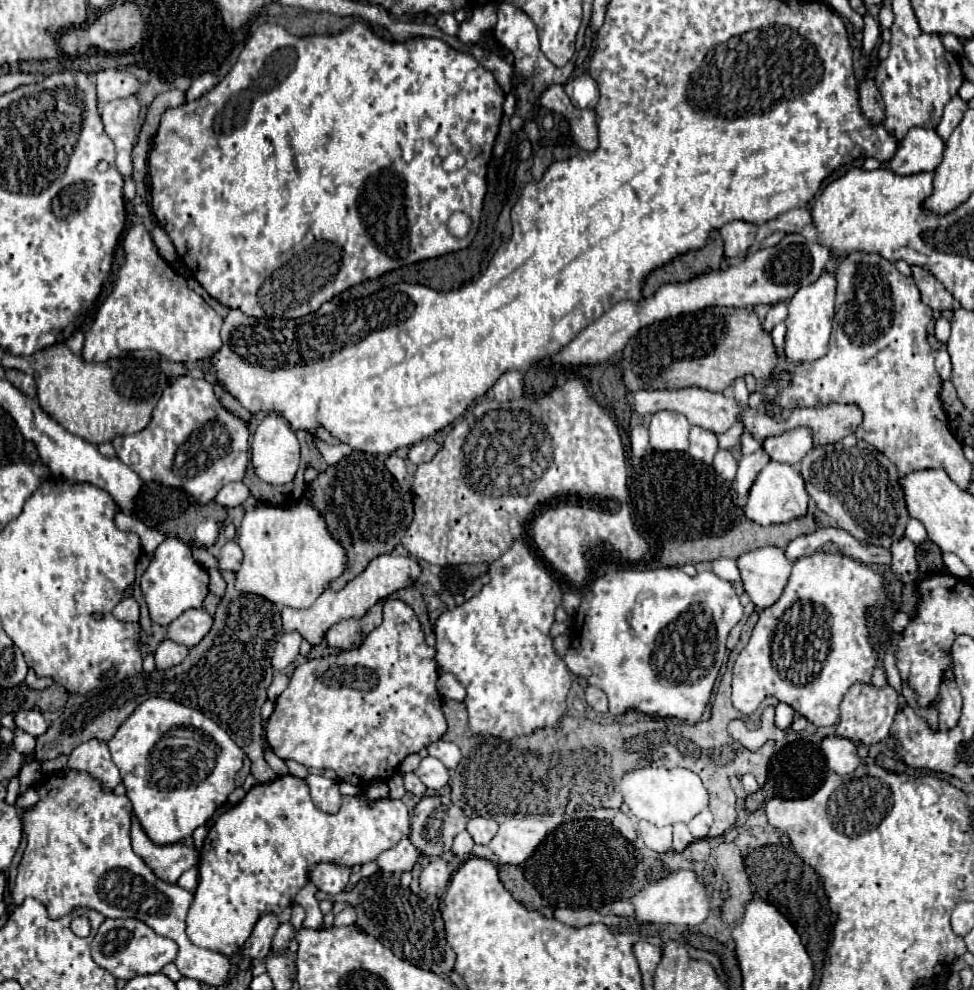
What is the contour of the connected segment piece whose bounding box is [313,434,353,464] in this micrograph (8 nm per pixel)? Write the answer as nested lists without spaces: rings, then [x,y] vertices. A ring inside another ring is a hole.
[[[313,434],[313,438],[315,438],[315,446],[317,446],[317,450],[321,452],[321,456],[325,458],[325,462],[327,462],[327,464],[337,464],[337,462],[339,462],[339,460],[343,460],[347,454],[351,454],[351,452],[353,452],[353,448],[349,448],[347,444],[331,446],[331,444],[325,444],[323,440],[319,440],[315,434]]]

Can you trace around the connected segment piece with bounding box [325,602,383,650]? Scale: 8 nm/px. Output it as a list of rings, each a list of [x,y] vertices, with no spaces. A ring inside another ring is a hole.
[[[377,602],[371,610],[367,610],[367,614],[363,618],[343,620],[343,622],[331,626],[325,634],[325,642],[329,646],[341,648],[341,650],[357,648],[365,640],[365,636],[381,624],[381,606],[383,606],[383,602]]]

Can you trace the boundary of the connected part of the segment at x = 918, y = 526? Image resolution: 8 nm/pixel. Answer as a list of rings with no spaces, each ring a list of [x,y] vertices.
[[[911,518],[911,520],[909,520],[909,526],[907,526],[907,530],[905,530],[905,536],[907,536],[911,542],[915,542],[917,546],[919,546],[919,544],[923,544],[923,542],[927,540],[925,526],[923,526],[919,520],[915,520],[915,518]]]

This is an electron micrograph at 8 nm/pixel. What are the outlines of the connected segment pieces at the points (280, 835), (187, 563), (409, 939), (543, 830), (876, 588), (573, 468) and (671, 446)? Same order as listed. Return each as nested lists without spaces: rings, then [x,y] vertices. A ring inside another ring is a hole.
[[[285,774],[267,784],[255,784],[239,804],[215,820],[203,842],[197,865],[199,883],[195,902],[187,916],[187,936],[195,946],[231,956],[251,936],[255,922],[263,914],[281,914],[289,902],[293,902],[295,894],[309,882],[309,874],[317,864],[367,864],[377,860],[383,850],[397,846],[403,836],[409,836],[409,810],[401,800],[381,798],[367,804],[361,796],[341,796],[339,814],[327,814],[317,810],[311,802],[307,782],[297,776]]]
[[[165,538],[153,552],[153,560],[141,576],[141,592],[149,608],[149,616],[155,624],[167,626],[171,620],[181,616],[185,610],[201,608],[209,586],[207,570],[193,558],[191,546],[179,538]]]
[[[377,872],[369,878],[363,878],[353,892],[329,896],[325,892],[315,894],[317,900],[333,900],[351,904],[357,910],[357,926],[361,926],[367,934],[375,936],[383,946],[391,948],[395,956],[431,970],[435,974],[449,974],[455,966],[455,954],[445,940],[445,928],[441,920],[441,912],[427,906],[419,896],[415,896],[409,888],[401,886],[401,882],[393,874]]]
[[[511,816],[499,824],[489,848],[501,864],[523,864],[547,834],[549,826],[539,816]]]
[[[815,552],[811,556],[799,558],[793,564],[793,572],[789,576],[789,582],[781,594],[781,598],[765,608],[759,614],[759,622],[753,628],[753,634],[749,638],[749,644],[741,650],[739,658],[733,666],[733,706],[745,714],[751,716],[757,706],[765,700],[765,696],[777,696],[779,702],[785,702],[793,706],[795,712],[805,716],[815,726],[833,726],[839,722],[839,704],[845,696],[845,692],[855,684],[863,682],[869,684],[877,652],[873,644],[869,642],[869,628],[865,614],[867,610],[875,610],[881,606],[889,606],[889,596],[883,584],[883,576],[879,572],[873,572],[865,564],[843,556],[843,554],[827,554],[827,552]],[[805,602],[811,602],[813,608],[821,608],[823,616],[813,616],[817,620],[797,620],[795,608],[805,606]],[[785,612],[793,612],[789,620],[781,620]]]
[[[571,378],[565,382],[561,388],[553,388],[547,396],[539,400],[529,400],[529,398],[519,398],[519,400],[509,400],[509,402],[495,402],[495,400],[479,400],[475,406],[471,406],[459,422],[455,422],[453,430],[447,434],[443,442],[443,452],[439,450],[431,462],[419,464],[415,478],[413,478],[413,522],[403,536],[403,546],[409,550],[411,556],[421,558],[425,562],[437,564],[437,566],[449,566],[449,564],[477,564],[477,562],[487,562],[493,564],[503,552],[511,548],[511,542],[519,540],[523,534],[523,522],[529,518],[529,514],[535,510],[537,504],[549,500],[551,496],[557,494],[581,494],[581,496],[603,496],[603,498],[613,499],[624,505],[628,504],[629,493],[627,490],[627,462],[625,462],[625,450],[623,442],[619,436],[619,430],[615,422],[605,414],[605,410],[587,394],[585,386],[581,384],[579,378]],[[515,462],[521,468],[529,468],[529,474],[515,476]]]
[[[655,412],[649,422],[651,446],[661,452],[685,452],[689,448],[689,422],[683,414]]]

